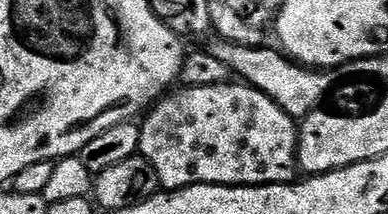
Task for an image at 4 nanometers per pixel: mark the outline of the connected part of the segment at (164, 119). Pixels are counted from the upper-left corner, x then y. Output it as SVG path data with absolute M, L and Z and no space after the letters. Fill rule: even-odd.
M227 81L216 85L204 85L203 87L179 86L177 89L163 95L153 107L145 112L140 126L142 132L140 133L140 145L138 146L139 152L142 158L148 160L152 165L152 169L156 169L158 186L166 191L179 191L185 187L200 185L201 183L211 183L217 187L263 187L269 183L292 183L300 175L298 165L299 124L291 115L284 113L284 109L280 109L280 105L276 105L276 101L272 101L272 97L260 93L254 87L241 81Z

